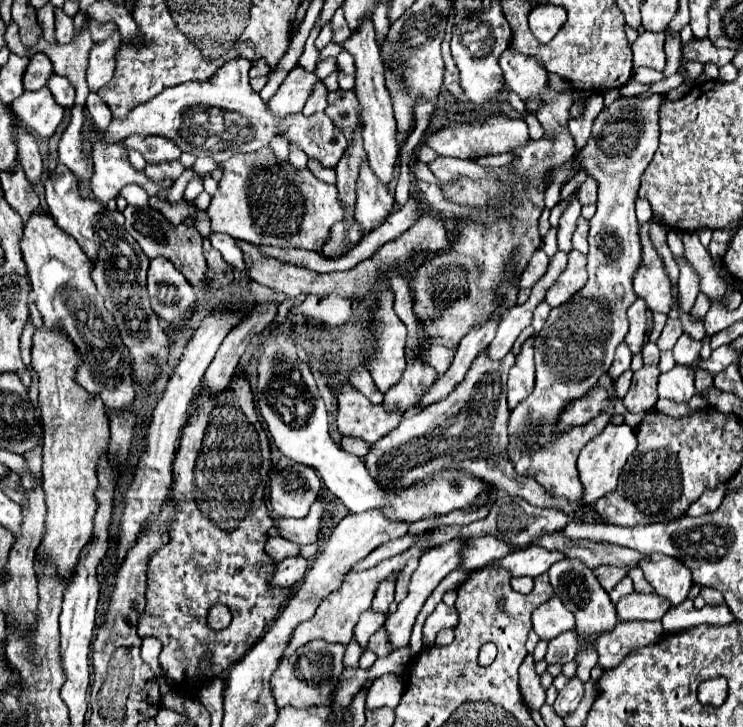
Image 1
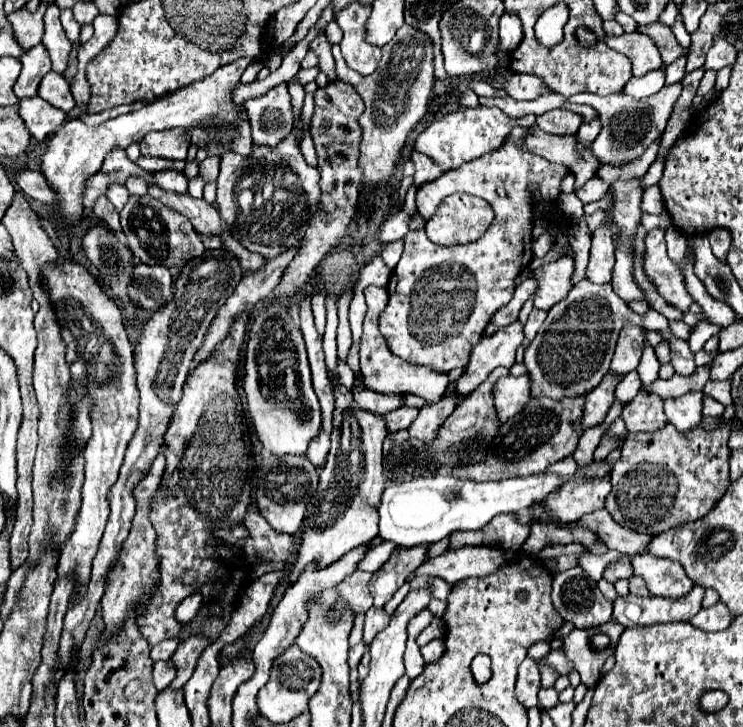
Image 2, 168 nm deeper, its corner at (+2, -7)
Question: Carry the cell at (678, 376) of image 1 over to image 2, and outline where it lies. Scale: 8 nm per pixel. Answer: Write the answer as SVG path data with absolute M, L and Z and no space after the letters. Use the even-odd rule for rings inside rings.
M695 391L679 399L667 399L665 415L679 433L687 433L701 423L701 407L703 407L703 395Z

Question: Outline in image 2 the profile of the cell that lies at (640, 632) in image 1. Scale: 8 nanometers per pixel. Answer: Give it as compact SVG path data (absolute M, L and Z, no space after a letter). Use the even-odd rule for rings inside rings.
M607 621L591 629L573 629L563 639L563 653L575 663L581 681L587 689L593 689L601 679L601 667L609 655L615 653L615 643L623 627L617 621Z

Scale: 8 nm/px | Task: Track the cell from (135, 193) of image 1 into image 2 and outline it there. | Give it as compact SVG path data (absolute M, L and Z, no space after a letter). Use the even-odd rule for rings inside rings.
M129 177L125 185L131 195L147 195L147 183L141 177Z

